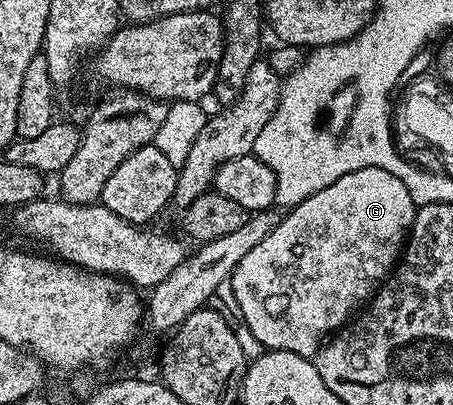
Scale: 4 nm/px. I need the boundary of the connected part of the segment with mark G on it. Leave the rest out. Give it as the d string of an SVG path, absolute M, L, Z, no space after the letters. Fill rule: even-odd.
M359 168L347 176L339 176L335 184L327 184L327 188L315 192L315 196L307 196L307 200L292 207L282 217L281 223L271 232L267 232L267 236L263 236L263 240L259 240L259 244L255 244L255 248L251 248L251 252L247 252L247 256L243 256L243 260L239 260L239 264L234 268L227 286L228 289L233 289L233 298L237 301L238 312L241 313L240 321L247 328L251 328L251 332L255 332L259 344L263 344L266 351L286 350L312 359L326 339L346 325L354 317L355 312L360 311L363 304L368 303L369 299L381 289L382 282L389 277L403 253L409 230L417 215L417 207L411 200L411 192L407 192L403 180L391 176L391 172L383 172L383 168Z

